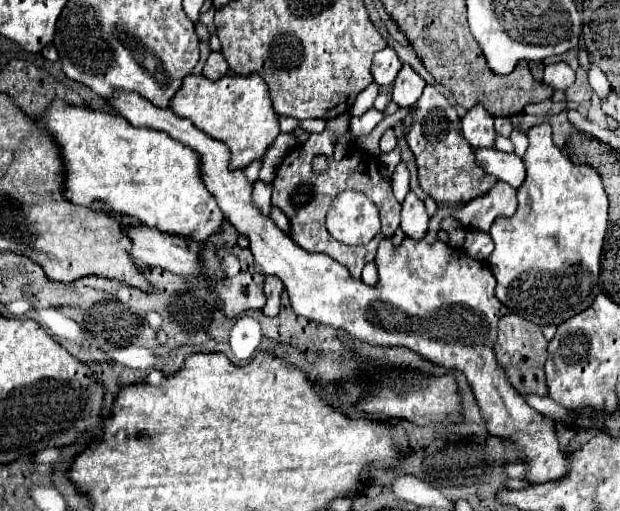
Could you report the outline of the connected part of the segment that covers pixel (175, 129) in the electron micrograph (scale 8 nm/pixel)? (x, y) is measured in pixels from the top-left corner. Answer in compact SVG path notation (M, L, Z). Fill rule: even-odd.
M115 92L107 102L133 126L167 132L173 140L189 146L201 156L201 174L207 190L217 198L225 218L249 238L249 250L257 270L261 274L275 274L283 280L295 314L351 332L351 336L369 344L383 348L409 348L435 366L463 372L483 412L487 430L501 438L511 438L519 444L521 454L529 458L527 482L551 482L565 476L567 456L557 444L553 420L535 412L527 400L521 398L521 394L507 382L507 376L495 358L493 346L497 322L507 308L495 298L497 282L493 272L487 262L483 268L481 262L467 258L463 252L455 252L455 248L437 238L445 218L455 218L461 226L483 226L488 232L497 216L509 216L515 212L517 200L511 186L497 182L487 194L477 196L467 204L455 204L449 208L439 206L429 218L427 234L419 242L405 236L399 246L393 246L391 238L383 238L375 256L379 280L375 286L369 286L363 280L351 278L345 266L333 258L305 252L295 246L291 236L281 232L271 218L261 216L251 202L253 184L245 178L243 170L229 170L229 148L223 142L209 138L189 120L179 118L171 110L153 106L135 92Z

